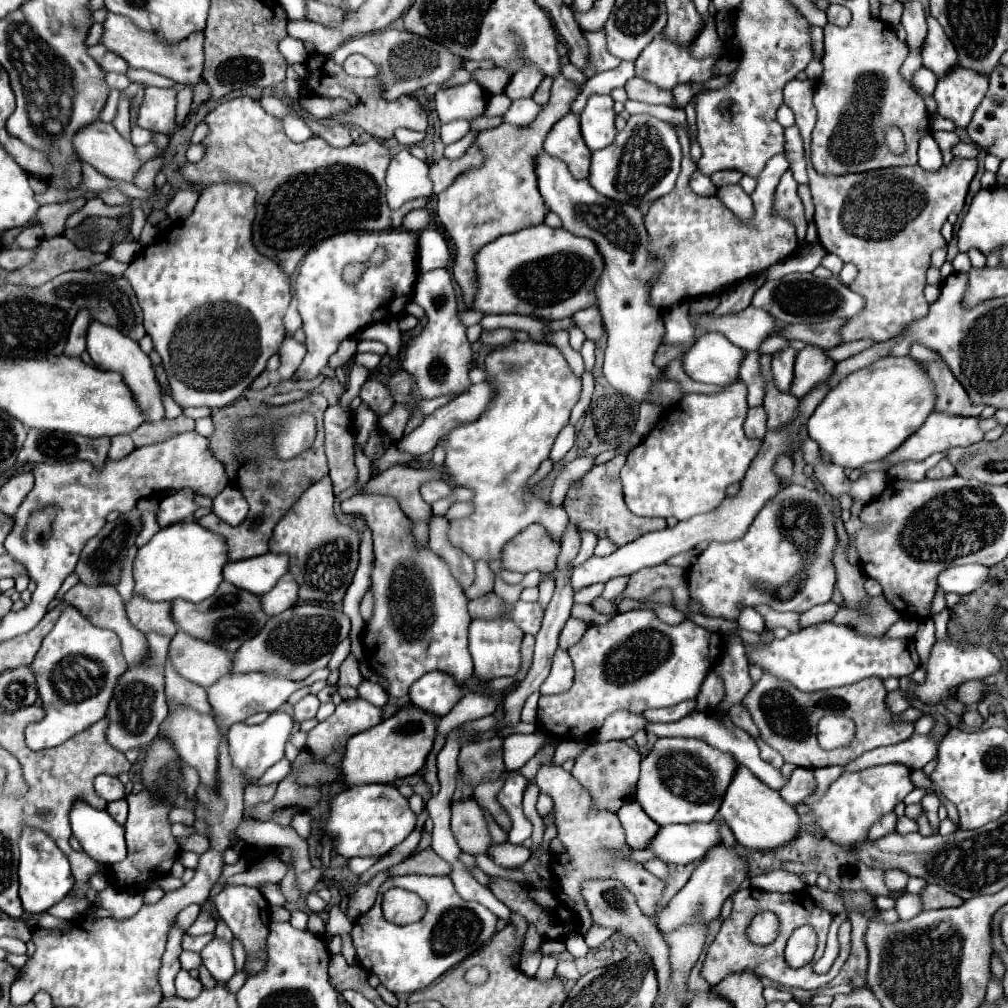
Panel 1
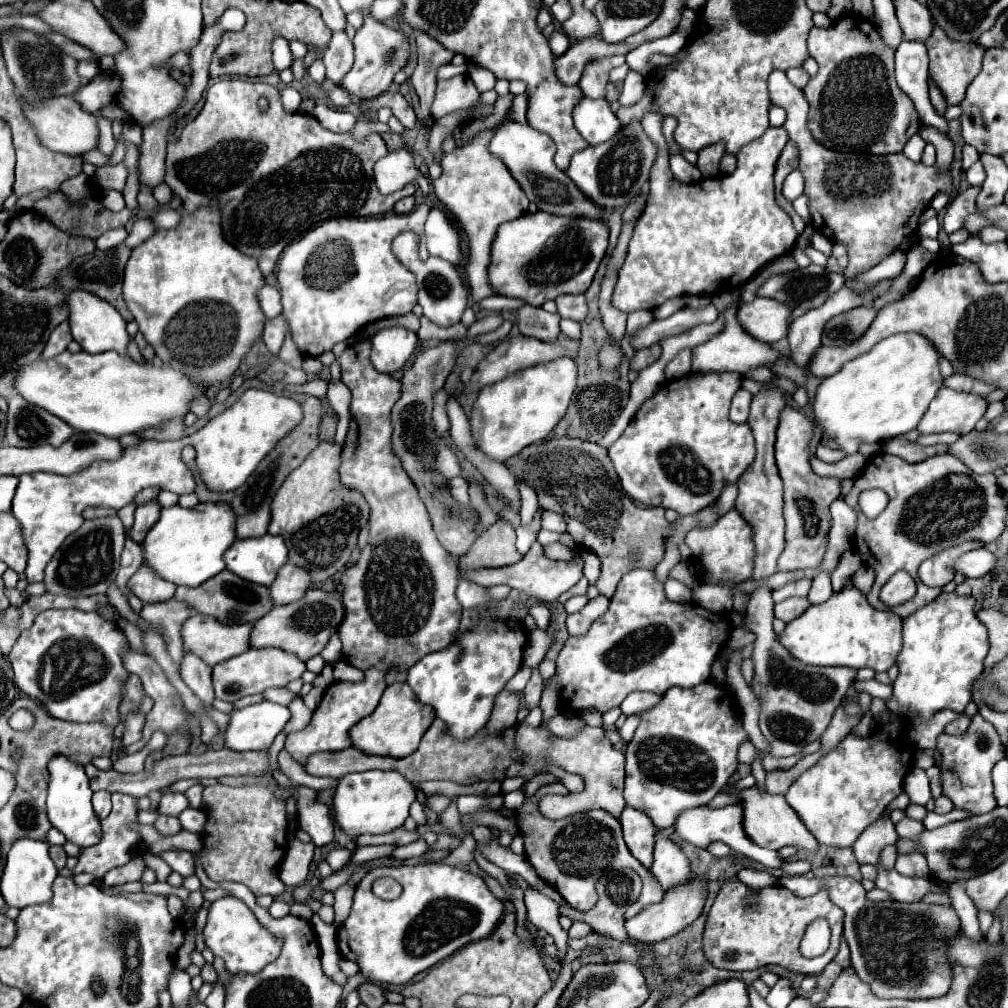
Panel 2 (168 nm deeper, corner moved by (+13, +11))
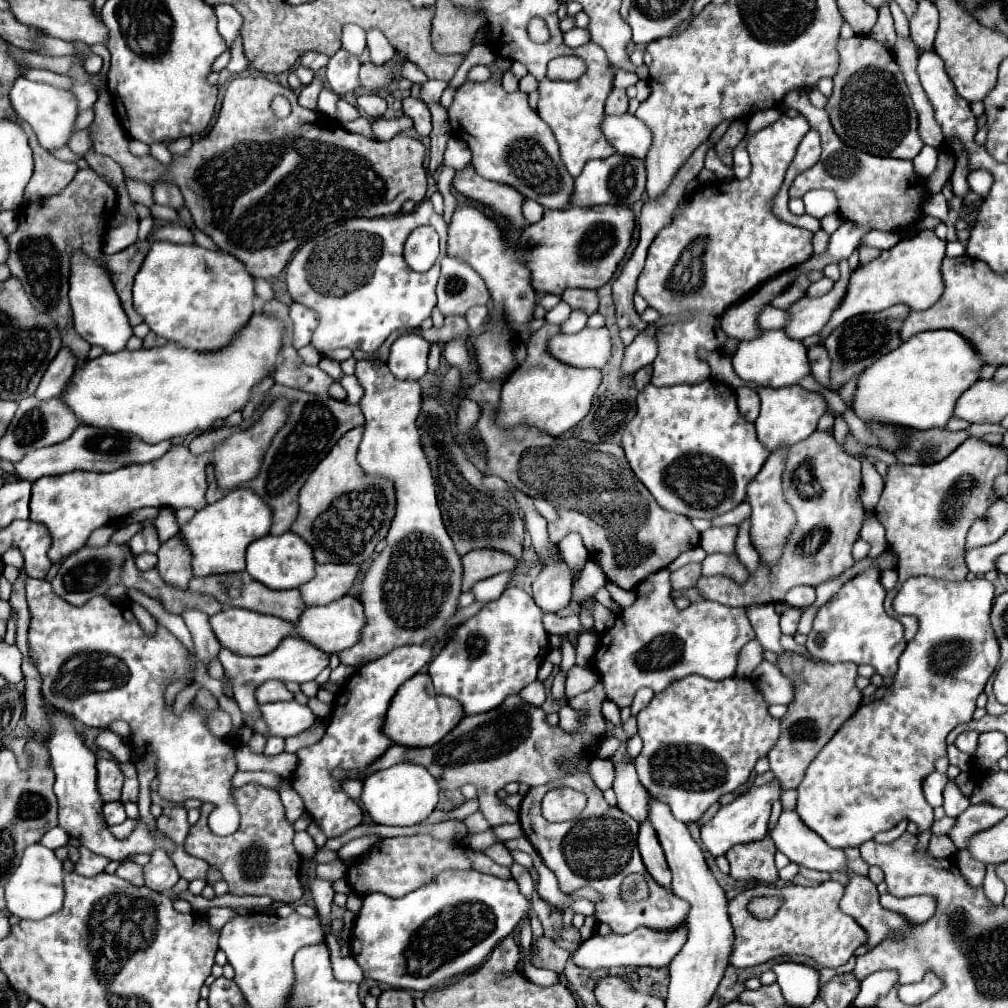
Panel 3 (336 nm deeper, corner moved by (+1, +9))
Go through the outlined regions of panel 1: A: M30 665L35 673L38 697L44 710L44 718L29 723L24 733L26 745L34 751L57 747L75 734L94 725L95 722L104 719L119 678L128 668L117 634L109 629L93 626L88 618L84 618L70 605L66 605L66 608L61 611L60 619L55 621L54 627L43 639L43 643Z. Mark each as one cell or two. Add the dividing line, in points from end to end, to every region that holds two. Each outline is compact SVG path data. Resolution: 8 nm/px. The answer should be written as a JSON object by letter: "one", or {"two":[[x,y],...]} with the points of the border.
{"A":"one"}

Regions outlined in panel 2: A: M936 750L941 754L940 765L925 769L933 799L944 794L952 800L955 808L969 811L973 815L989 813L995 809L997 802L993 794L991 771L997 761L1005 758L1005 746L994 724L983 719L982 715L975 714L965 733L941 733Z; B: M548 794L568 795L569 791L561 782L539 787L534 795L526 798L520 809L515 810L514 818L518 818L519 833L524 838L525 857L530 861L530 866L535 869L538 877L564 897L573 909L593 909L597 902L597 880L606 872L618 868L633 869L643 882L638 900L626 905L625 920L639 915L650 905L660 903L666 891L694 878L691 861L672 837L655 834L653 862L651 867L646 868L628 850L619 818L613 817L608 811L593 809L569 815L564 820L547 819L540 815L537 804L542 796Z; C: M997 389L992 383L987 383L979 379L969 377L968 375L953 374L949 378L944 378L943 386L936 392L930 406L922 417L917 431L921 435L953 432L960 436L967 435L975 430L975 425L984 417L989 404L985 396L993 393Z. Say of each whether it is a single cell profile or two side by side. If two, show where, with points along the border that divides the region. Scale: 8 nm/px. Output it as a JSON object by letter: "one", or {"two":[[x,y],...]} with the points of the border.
{"A":{"two":[[938,766],[940,780],[943,793]]},"B":{"two":[[649,868],[656,880],[665,891]]},"C":{"two":[[943,386],[964,391],[984,396]]}}

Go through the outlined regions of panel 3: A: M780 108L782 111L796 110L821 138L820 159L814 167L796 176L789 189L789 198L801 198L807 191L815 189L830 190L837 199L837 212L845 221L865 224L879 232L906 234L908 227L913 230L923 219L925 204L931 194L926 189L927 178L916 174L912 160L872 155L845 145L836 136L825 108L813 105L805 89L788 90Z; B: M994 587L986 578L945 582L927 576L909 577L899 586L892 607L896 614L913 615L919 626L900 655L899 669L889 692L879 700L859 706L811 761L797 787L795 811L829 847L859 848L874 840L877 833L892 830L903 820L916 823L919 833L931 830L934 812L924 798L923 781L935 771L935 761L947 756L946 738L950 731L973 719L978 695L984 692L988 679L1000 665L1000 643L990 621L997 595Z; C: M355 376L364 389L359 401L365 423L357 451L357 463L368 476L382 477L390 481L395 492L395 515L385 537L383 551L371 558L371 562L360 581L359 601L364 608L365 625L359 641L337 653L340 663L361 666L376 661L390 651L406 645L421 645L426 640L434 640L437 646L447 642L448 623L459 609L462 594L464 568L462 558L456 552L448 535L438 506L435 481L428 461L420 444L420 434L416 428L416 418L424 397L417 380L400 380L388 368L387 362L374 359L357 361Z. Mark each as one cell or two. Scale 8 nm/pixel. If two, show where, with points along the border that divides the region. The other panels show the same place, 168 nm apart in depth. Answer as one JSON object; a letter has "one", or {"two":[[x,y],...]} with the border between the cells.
{"A":"one","B":"one","C":"one"}

